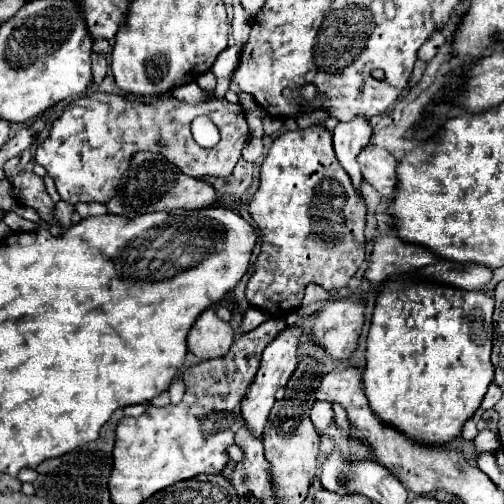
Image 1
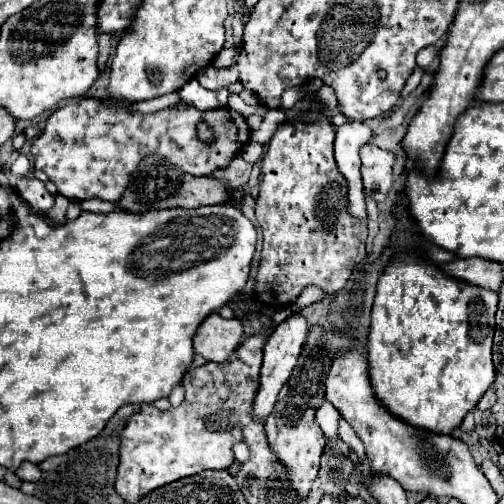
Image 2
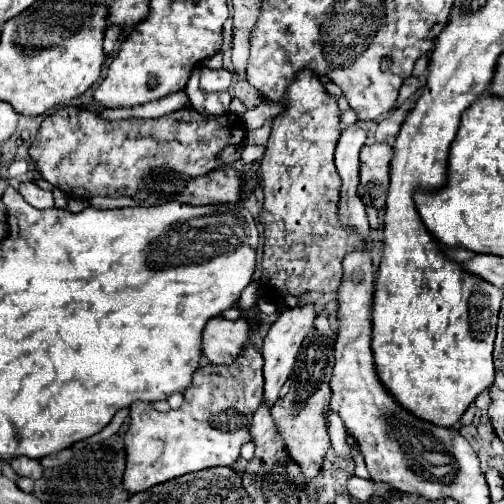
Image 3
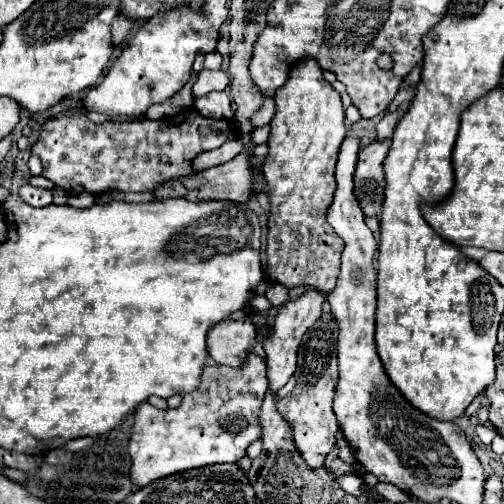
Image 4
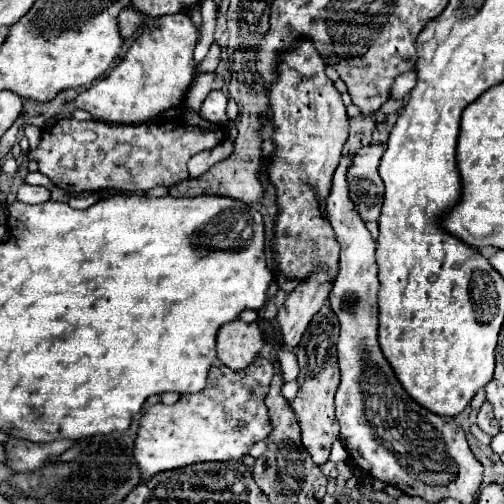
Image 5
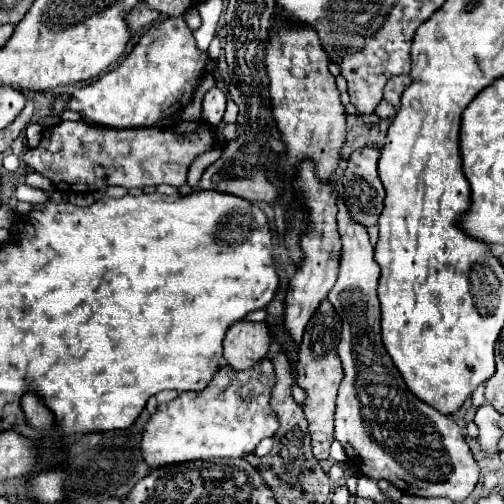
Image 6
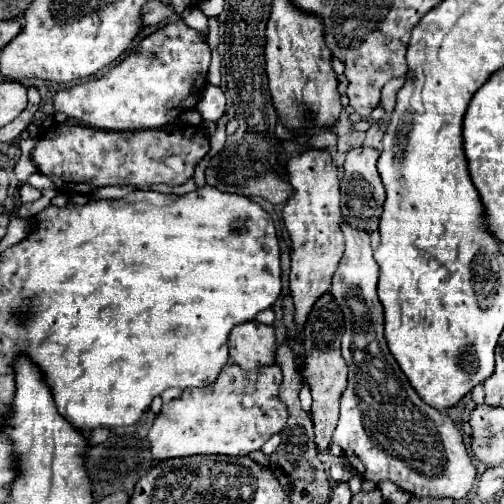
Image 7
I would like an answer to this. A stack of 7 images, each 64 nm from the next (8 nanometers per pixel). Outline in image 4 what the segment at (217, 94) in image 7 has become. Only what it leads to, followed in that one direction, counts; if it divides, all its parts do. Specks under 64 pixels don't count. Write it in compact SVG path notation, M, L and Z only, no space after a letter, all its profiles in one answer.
M210 92L206 96L196 98L194 108L208 118L232 118L234 112L230 110L230 96L228 92Z

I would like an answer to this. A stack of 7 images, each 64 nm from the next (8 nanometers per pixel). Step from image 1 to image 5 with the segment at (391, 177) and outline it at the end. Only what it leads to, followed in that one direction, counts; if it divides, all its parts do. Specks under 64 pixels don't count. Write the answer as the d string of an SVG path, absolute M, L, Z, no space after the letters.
M372 144L354 154L354 162L348 170L350 198L356 204L362 220L378 220L384 196L384 184L378 174L378 162L384 154L384 144Z

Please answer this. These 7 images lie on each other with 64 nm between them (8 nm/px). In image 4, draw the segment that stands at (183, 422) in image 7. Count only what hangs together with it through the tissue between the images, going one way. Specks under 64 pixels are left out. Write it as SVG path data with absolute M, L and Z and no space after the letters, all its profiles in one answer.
M250 352L238 368L206 366L200 388L184 394L178 408L158 410L148 402L140 404L134 410L134 428L128 442L132 486L138 490L152 480L184 470L238 462L246 454L248 444L260 438L258 414L266 390L266 360Z

